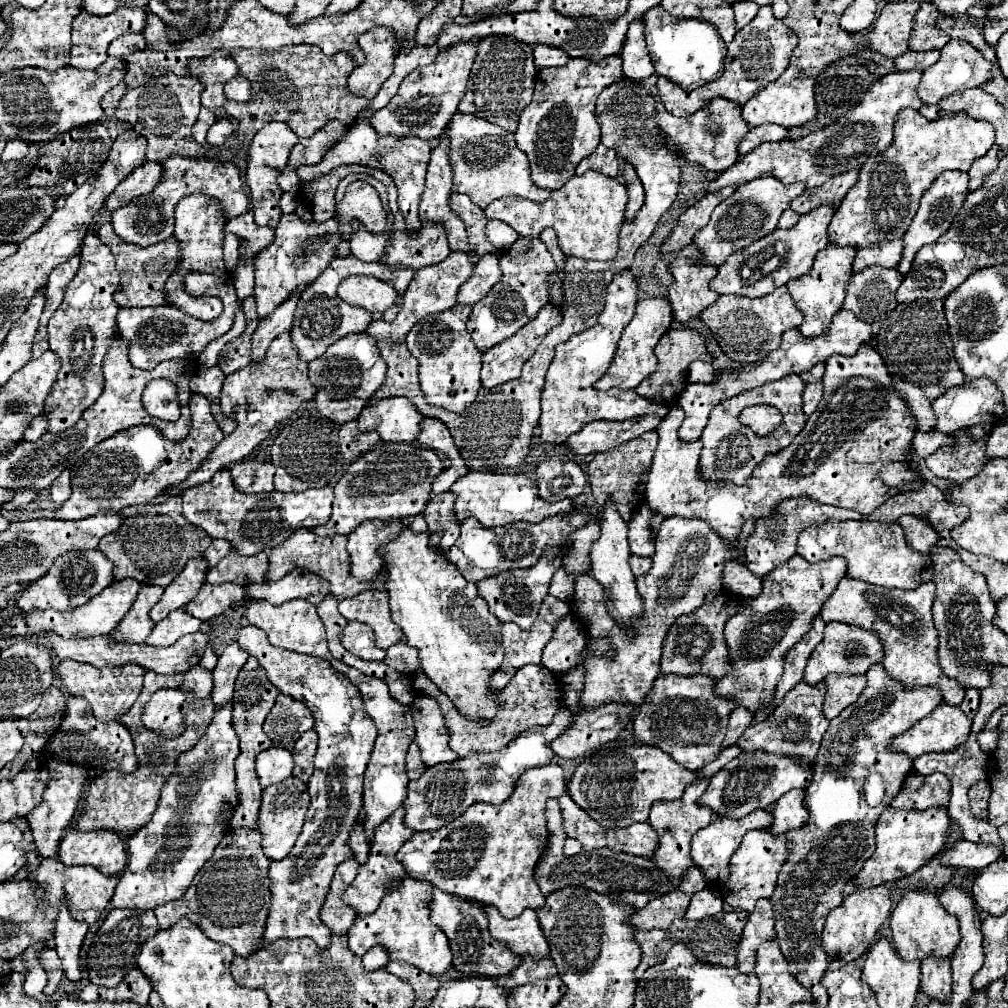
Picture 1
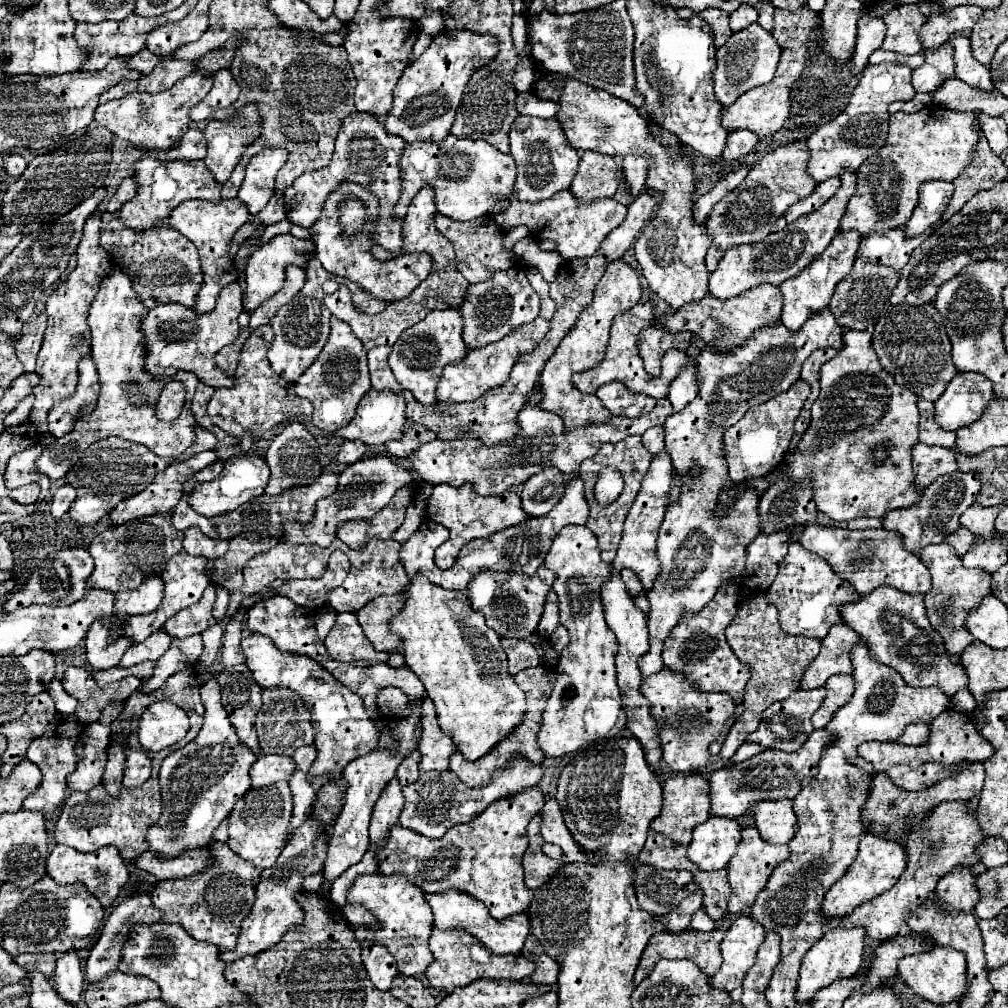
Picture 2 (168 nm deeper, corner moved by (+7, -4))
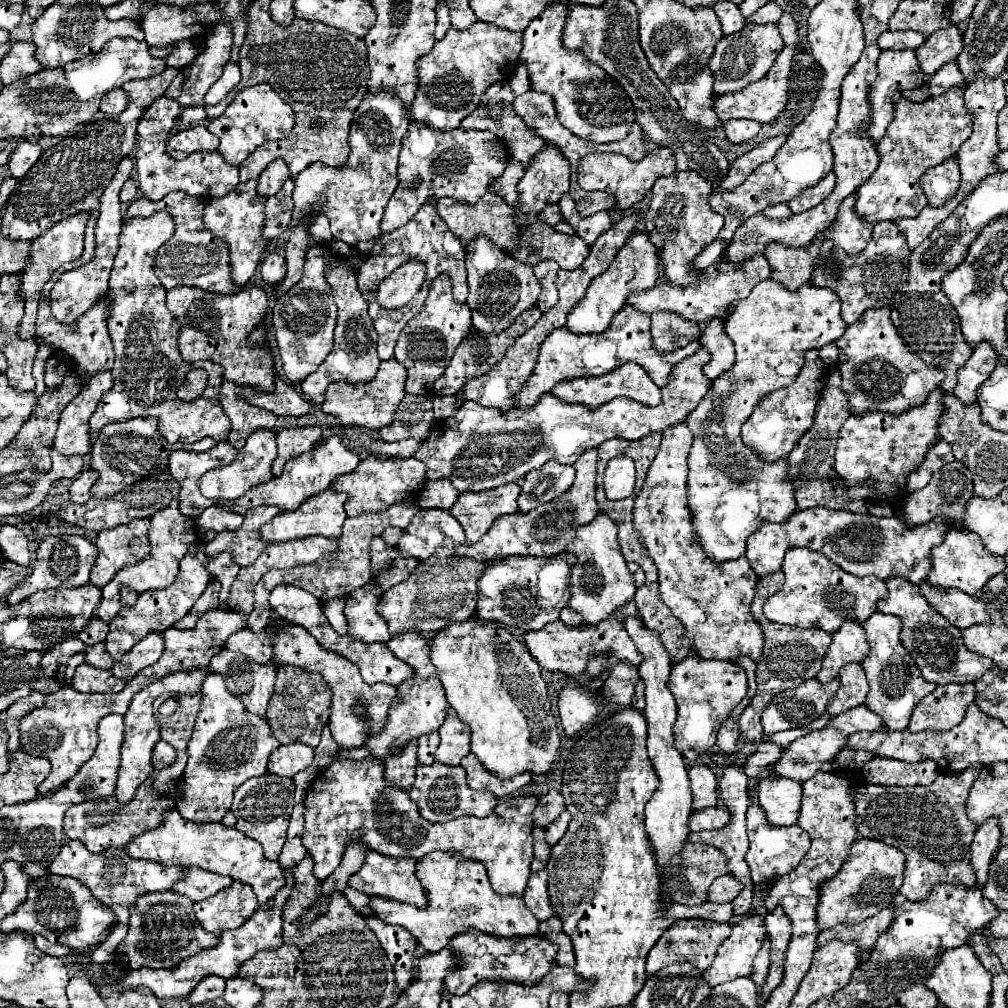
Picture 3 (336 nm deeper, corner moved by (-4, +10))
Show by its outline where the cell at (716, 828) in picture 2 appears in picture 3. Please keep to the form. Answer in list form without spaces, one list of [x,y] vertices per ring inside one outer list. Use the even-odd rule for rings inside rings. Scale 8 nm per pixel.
[[[705,808],[699,812],[691,812],[689,816],[689,830],[691,832],[703,832],[703,830],[717,830],[727,826],[729,812],[723,808]]]

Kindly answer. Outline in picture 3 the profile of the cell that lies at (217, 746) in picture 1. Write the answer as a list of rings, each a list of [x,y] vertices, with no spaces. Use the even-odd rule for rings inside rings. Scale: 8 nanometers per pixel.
[[[209,674],[203,682],[203,700],[195,730],[189,740],[189,760],[177,784],[176,806],[189,806],[183,818],[191,822],[221,822],[231,808],[233,792],[249,778],[263,776],[271,752],[279,746],[269,722],[251,714],[233,696],[221,674]]]

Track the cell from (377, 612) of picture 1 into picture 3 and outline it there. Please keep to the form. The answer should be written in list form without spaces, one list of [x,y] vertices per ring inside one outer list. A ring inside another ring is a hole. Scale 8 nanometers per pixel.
[[[447,540],[441,548],[435,550],[433,556],[429,556],[427,560],[421,560],[415,570],[409,574],[409,580],[403,580],[399,584],[395,584],[393,588],[389,588],[383,596],[381,602],[377,606],[377,612],[387,620],[389,624],[389,632],[391,636],[403,634],[407,630],[419,630],[419,632],[439,632],[445,626],[453,624],[453,622],[465,622],[475,614],[477,608],[477,580],[481,578],[483,570],[487,568],[487,562],[477,562],[473,558],[467,556],[459,556],[455,552],[455,542]]]

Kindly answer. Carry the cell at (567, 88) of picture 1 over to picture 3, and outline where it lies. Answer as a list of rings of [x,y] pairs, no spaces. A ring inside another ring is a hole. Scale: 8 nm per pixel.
[[[555,146],[543,150],[531,162],[529,170],[525,170],[525,176],[521,178],[517,190],[519,190],[519,208],[515,210],[515,214],[517,214],[515,218],[519,224],[519,244],[509,252],[509,256],[513,256],[515,260],[519,260],[523,264],[531,264],[531,266],[535,266],[541,260],[555,260],[559,264],[559,268],[563,268],[563,270],[579,268],[583,264],[583,260],[589,256],[591,248],[581,238],[571,238],[567,234],[561,234],[553,226],[539,220],[541,210],[547,204],[557,204],[561,200],[561,194],[565,194],[569,190],[569,162],[561,154],[561,150]]]

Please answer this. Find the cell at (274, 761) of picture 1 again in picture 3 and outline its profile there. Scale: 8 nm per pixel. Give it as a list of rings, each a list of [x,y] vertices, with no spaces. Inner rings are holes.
[[[285,744],[279,746],[269,758],[269,772],[277,776],[293,778],[297,772],[305,770],[313,762],[313,748],[305,744]]]

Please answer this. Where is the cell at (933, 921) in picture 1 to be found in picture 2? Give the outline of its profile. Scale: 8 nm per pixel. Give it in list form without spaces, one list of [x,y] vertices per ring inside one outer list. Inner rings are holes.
[[[932,944],[930,950],[926,950],[926,952],[902,958],[898,962],[898,972],[904,978],[904,982],[914,990],[916,996],[926,998],[930,1002],[936,1002],[936,1004],[946,1004],[946,1002],[954,1002],[954,1000],[958,1002],[960,996],[964,994],[966,960],[964,960],[964,954],[954,948]]]

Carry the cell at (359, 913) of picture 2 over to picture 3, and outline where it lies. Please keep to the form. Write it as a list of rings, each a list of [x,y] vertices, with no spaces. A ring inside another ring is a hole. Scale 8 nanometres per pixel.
[[[431,852],[417,860],[415,874],[427,894],[425,908],[389,902],[385,898],[373,898],[373,910],[377,910],[377,918],[381,918],[385,924],[407,928],[427,952],[441,950],[441,946],[445,946],[453,936],[465,934],[467,930],[479,930],[497,938],[537,934],[539,920],[533,918],[523,898],[515,894],[501,896],[493,892],[487,870],[481,862],[463,858],[461,854]]]

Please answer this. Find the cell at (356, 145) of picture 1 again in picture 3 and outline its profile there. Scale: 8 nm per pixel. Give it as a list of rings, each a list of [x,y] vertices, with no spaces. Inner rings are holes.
[[[395,92],[367,94],[353,112],[349,134],[351,156],[347,166],[335,169],[315,162],[293,176],[293,202],[297,212],[323,212],[331,222],[331,234],[335,240],[341,240],[359,252],[369,252],[381,236],[381,214],[397,186],[397,158],[407,126],[407,106]],[[321,202],[325,202],[325,206],[321,206]]]

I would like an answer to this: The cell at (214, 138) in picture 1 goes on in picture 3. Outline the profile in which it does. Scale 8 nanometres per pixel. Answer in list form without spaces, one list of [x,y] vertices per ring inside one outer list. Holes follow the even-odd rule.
[[[255,84],[239,90],[235,100],[225,108],[225,112],[207,124],[207,128],[221,140],[217,152],[225,158],[225,162],[235,166],[239,166],[263,142],[287,138],[293,126],[293,110],[273,92],[269,84]]]

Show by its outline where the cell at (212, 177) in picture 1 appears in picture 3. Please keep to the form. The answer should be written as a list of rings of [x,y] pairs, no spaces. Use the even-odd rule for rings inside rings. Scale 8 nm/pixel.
[[[157,98],[143,114],[137,126],[137,176],[139,188],[149,200],[161,200],[171,190],[185,190],[193,196],[207,196],[207,198],[221,198],[235,190],[239,184],[239,168],[227,164],[219,152],[197,152],[185,160],[175,160],[165,152],[167,136],[175,124],[175,118],[181,112],[181,104],[171,98]]]

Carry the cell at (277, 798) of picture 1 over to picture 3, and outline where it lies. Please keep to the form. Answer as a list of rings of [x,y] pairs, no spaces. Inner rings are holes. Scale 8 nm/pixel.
[[[263,774],[261,778],[251,778],[249,782],[243,782],[243,786],[237,790],[233,798],[231,812],[237,818],[235,828],[241,830],[245,836],[257,840],[263,846],[263,854],[269,860],[277,860],[281,854],[281,848],[285,844],[285,830],[289,824],[289,814],[295,806],[293,802],[295,784],[291,778],[281,778],[275,774]]]

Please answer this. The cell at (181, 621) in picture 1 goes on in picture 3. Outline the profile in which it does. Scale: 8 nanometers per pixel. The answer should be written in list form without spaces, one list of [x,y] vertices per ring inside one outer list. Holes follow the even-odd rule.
[[[149,634],[137,646],[133,646],[133,650],[129,650],[129,654],[125,654],[125,658],[121,658],[111,672],[115,674],[115,678],[129,682],[143,668],[155,664],[161,658],[161,654],[163,654],[163,636]]]

